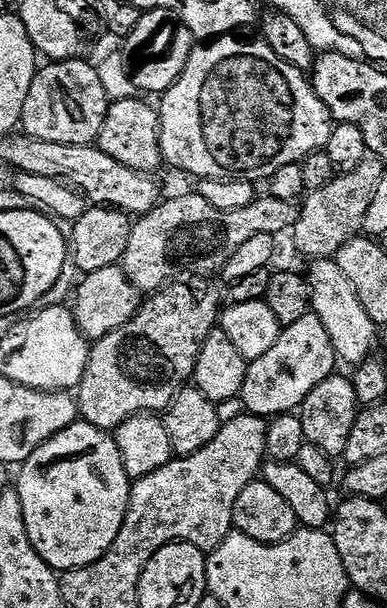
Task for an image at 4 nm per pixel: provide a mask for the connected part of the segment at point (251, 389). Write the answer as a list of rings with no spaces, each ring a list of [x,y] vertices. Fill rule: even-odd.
[[[312,314],[304,316],[295,322],[295,326],[282,331],[275,346],[271,346],[263,358],[250,363],[239,397],[240,403],[245,403],[244,411],[250,416],[272,418],[296,413],[307,394],[311,394],[319,382],[334,375],[336,368],[333,367],[338,367],[338,364],[331,338],[327,330],[323,330],[323,322]]]

